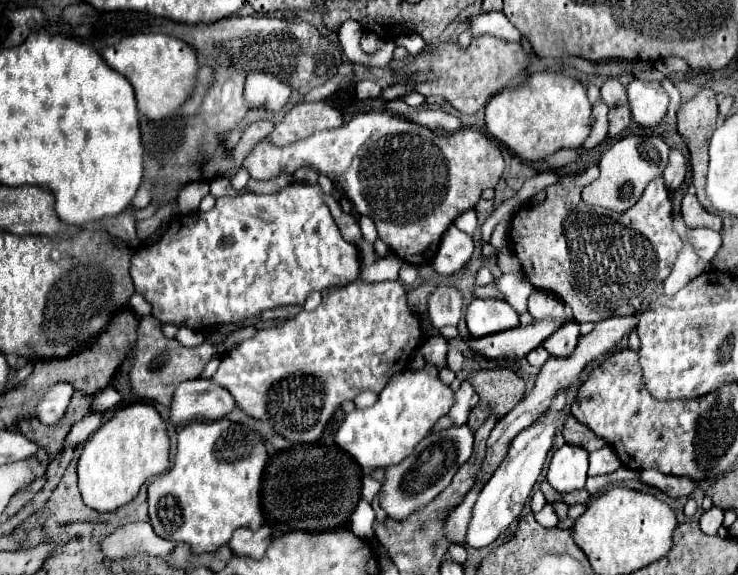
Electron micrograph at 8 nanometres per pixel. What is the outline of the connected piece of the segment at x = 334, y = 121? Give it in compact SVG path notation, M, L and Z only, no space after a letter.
M325 101L299 103L287 113L287 117L279 125L275 125L269 139L275 145L291 145L297 143L299 139L311 137L317 131L339 125L343 125L341 113L331 105L327 105Z

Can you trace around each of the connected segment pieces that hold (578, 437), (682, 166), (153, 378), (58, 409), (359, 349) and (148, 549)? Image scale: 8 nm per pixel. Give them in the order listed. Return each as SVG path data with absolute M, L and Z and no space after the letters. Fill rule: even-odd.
M569 415L563 425L563 437L567 443L575 443L581 447L585 445L587 451L595 451L595 449L601 449L601 445L605 445L601 437L597 437L587 425L579 423L573 415Z
M671 149L671 155L669 155L669 165L665 167L663 171L663 181L665 185L675 191L683 179L685 179L685 171L687 171L687 161L683 157L683 153L679 149Z
M153 315L141 317L139 323L139 335L137 335L137 345L131 349L129 359L135 361L129 379L131 379L131 391L139 397L157 401L161 405L169 405L171 397L177 389L179 383L187 379L197 379L205 365L213 359L215 355L215 345L209 341L203 341L197 347L185 347L177 339L169 339L161 331L161 323L155 321ZM155 369L155 375L153 375Z
M57 383L47 391L47 395L37 403L37 419L45 425L57 423L59 417L63 417L75 389L71 383Z
M353 281L345 287L333 289L323 295L315 311L301 311L285 319L277 327L259 329L251 339L233 347L223 355L221 367L213 381L227 387L247 415L269 423L279 435L297 443L313 443L321 439L323 429L331 415L343 401L353 401L361 391L381 393L387 381L405 369L409 355L421 345L421 329L417 315L407 305L407 291L401 281L367 283Z
M131 523L117 529L113 535L109 535L103 541L101 549L109 559L129 557L129 555L135 555L137 551L167 557L167 553L175 549L175 543L163 537L157 537L149 523Z

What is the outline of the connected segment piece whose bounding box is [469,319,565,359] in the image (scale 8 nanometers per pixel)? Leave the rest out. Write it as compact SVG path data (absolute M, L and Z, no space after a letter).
M535 321L533 325L527 327L515 327L507 331L499 331L487 337L477 337L469 341L469 349L473 353L485 355L487 359L521 359L525 357L531 349L539 347L553 331L557 331L563 321Z

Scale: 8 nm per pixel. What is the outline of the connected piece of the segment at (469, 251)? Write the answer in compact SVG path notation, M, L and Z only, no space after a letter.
M451 225L447 233L443 233L441 245L431 265L437 273L451 275L463 269L465 263L471 259L471 255L473 255L473 239L467 233L459 231L455 225Z

